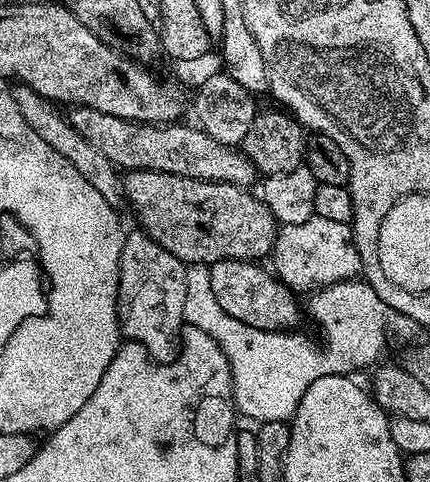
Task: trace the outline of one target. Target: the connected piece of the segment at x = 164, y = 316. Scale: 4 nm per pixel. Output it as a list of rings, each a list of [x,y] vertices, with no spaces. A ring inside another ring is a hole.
[[[141,229],[123,237],[118,269],[118,326],[123,339],[138,342],[152,356],[166,356],[175,349],[186,317],[187,267]]]

